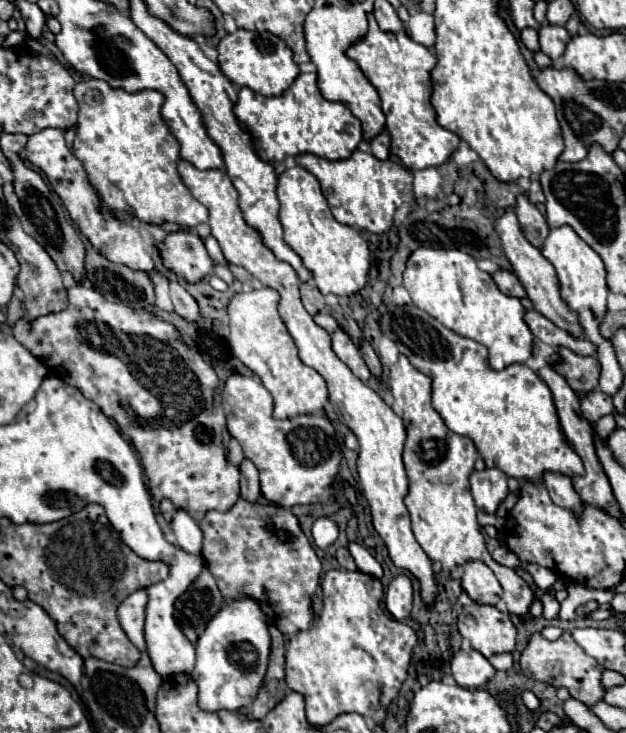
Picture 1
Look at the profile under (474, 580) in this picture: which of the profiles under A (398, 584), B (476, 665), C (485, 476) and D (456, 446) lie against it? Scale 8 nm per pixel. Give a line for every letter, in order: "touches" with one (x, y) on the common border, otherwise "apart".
A: apart
B: apart
C: apart
D: touches (491, 570)

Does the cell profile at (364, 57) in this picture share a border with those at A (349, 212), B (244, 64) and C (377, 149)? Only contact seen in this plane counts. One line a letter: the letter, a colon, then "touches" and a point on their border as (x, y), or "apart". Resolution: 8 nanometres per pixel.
A: touches (401, 163)
B: apart
C: touches (389, 143)

